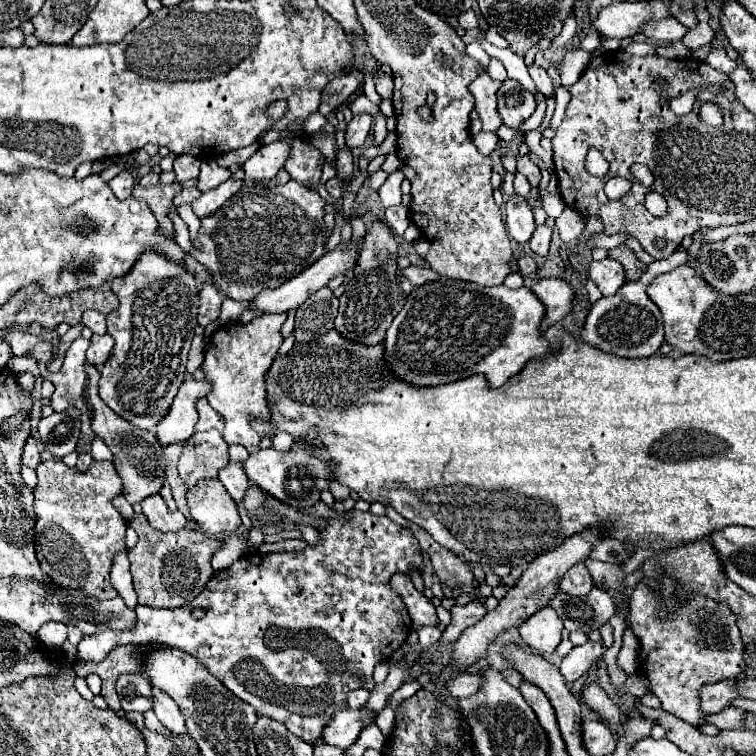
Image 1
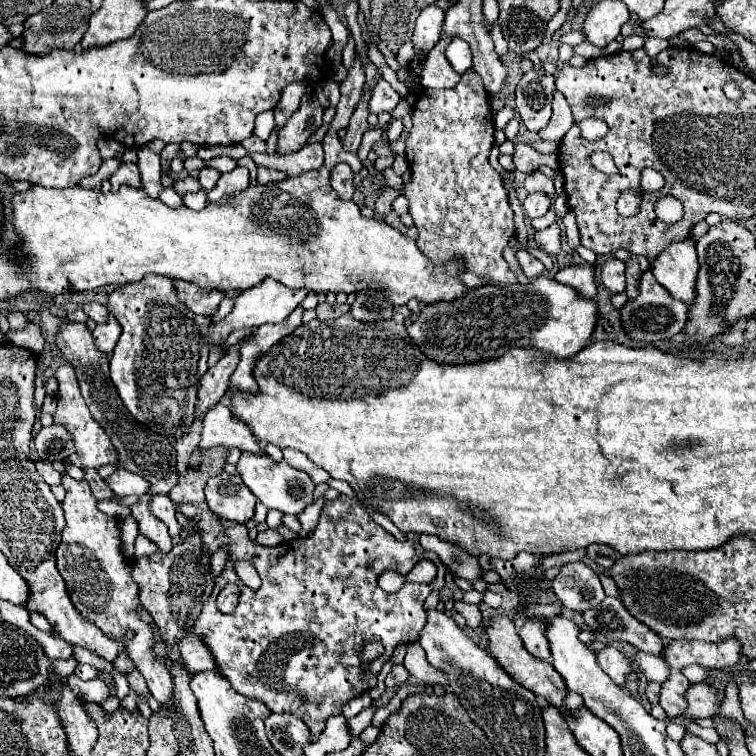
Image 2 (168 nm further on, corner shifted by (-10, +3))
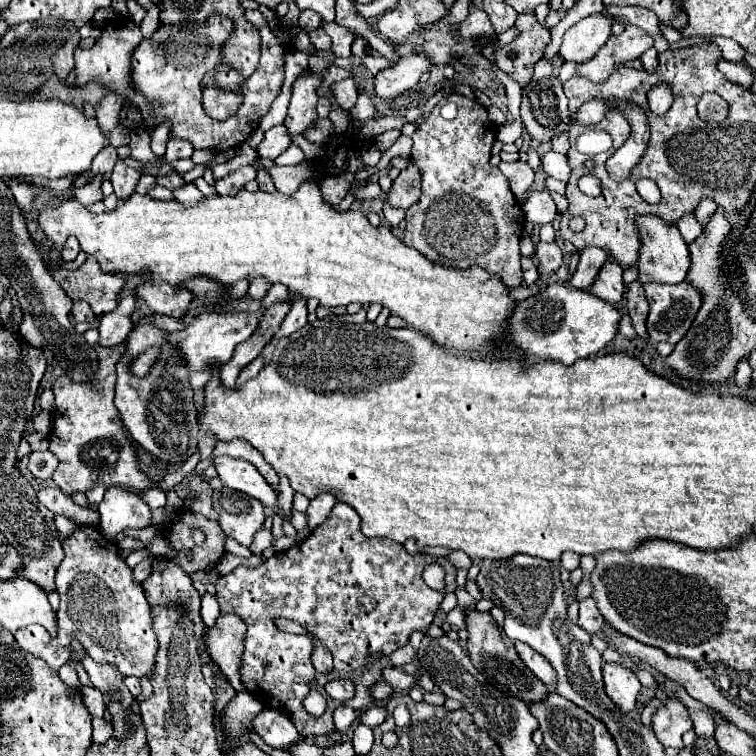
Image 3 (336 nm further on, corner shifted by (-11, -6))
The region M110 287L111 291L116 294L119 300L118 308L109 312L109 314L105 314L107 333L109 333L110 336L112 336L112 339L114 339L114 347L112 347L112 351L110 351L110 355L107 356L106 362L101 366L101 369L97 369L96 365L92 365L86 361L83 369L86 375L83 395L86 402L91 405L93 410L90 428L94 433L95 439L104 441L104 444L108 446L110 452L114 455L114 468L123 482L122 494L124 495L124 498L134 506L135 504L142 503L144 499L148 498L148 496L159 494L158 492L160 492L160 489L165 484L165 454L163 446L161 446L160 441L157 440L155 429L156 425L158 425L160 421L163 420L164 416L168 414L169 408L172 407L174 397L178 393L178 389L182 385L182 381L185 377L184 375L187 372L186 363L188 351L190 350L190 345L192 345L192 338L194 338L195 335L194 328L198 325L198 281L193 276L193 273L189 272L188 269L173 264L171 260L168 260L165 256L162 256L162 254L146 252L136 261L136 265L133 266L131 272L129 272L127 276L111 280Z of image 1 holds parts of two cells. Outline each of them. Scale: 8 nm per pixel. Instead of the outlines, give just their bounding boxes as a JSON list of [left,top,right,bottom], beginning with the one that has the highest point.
[[99,252,198,431],[83,361,166,506]]

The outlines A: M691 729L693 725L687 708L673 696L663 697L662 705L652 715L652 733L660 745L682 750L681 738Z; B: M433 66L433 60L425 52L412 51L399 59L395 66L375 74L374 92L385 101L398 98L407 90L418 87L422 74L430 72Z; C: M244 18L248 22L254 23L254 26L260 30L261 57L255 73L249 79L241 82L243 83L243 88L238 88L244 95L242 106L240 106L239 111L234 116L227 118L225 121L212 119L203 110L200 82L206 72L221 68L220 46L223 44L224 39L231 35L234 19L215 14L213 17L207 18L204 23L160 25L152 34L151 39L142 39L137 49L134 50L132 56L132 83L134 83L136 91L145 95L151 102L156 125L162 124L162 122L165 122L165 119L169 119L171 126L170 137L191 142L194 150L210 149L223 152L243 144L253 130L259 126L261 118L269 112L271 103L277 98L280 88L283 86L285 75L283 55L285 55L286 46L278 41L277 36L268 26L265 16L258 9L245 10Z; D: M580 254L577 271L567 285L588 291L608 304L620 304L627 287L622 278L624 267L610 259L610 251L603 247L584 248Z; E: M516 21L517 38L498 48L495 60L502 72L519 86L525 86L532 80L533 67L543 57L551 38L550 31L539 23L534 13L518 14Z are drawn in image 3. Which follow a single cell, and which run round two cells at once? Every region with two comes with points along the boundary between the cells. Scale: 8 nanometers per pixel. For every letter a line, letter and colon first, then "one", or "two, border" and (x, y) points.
A: one
B: one
C: one
D: two, border (609, 259), (600, 267), (588, 290)
E: one

